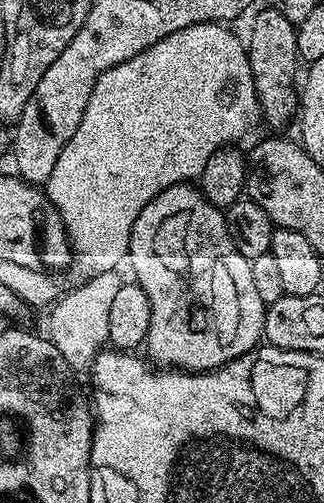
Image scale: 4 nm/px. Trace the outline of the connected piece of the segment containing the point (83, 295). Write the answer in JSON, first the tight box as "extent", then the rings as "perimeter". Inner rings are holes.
{"extent":[47,271,123,373],"perimeter":[[[117,271],[99,273],[95,277],[78,282],[78,287],[73,287],[64,292],[61,298],[48,308],[49,331],[47,337],[63,353],[63,361],[75,373],[88,372],[97,360],[97,354],[109,342],[107,333],[107,313],[111,310],[111,304],[123,282]]]}

